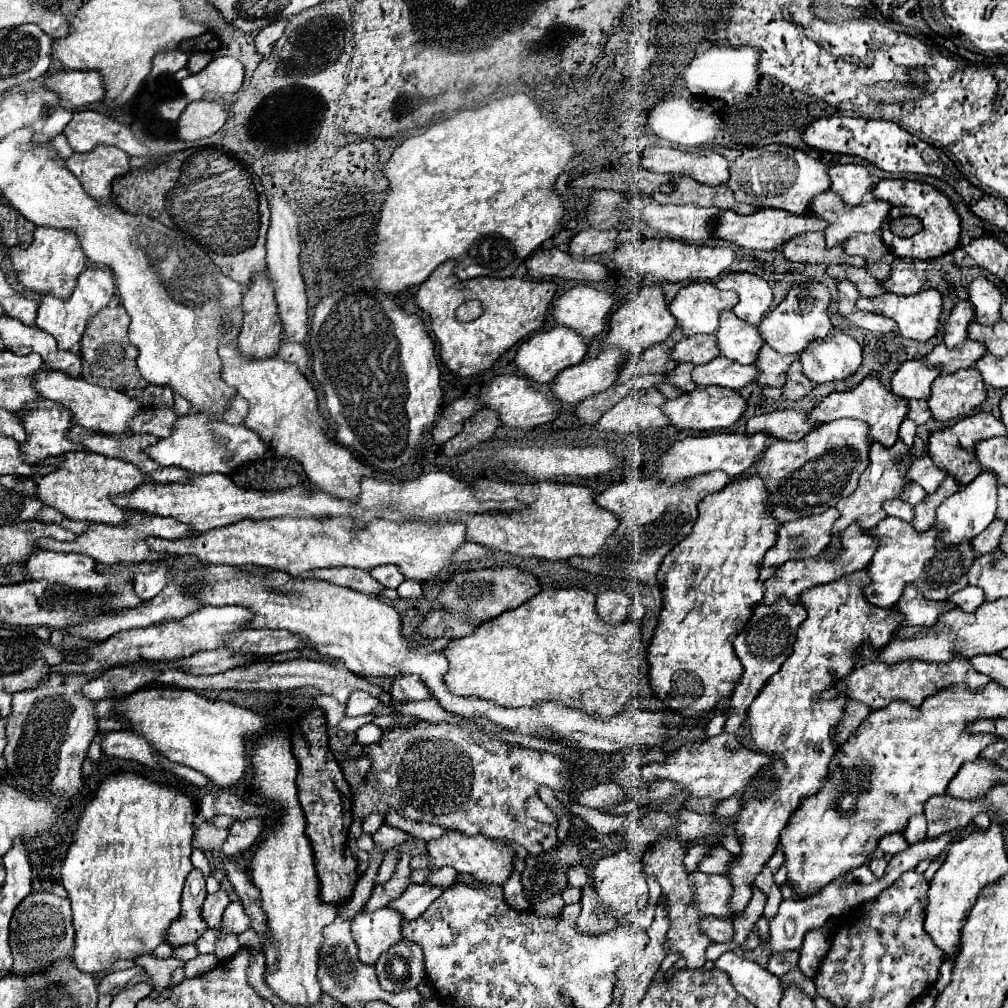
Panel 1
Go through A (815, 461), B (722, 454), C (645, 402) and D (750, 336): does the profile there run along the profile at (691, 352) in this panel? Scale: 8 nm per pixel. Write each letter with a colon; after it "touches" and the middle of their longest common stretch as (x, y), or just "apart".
A: apart
B: apart
C: apart
D: touches (717, 343)

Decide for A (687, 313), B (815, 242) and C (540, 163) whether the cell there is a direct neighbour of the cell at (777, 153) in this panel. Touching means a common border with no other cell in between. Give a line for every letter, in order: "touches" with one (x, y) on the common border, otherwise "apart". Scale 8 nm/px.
A: apart
B: apart
C: apart

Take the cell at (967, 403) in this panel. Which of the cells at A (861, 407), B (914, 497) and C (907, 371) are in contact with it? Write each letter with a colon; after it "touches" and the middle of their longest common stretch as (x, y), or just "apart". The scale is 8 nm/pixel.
A: apart
B: apart
C: touches (931, 384)

